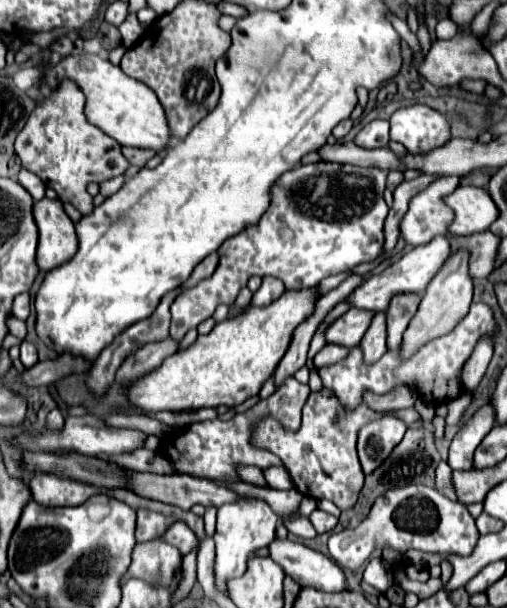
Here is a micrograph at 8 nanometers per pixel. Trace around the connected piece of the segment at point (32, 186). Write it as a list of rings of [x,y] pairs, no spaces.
[[[25,168],[19,172],[19,184],[33,196],[35,202],[45,196],[47,186],[41,182],[41,178],[37,178],[37,174],[33,174],[33,172],[25,170]]]

